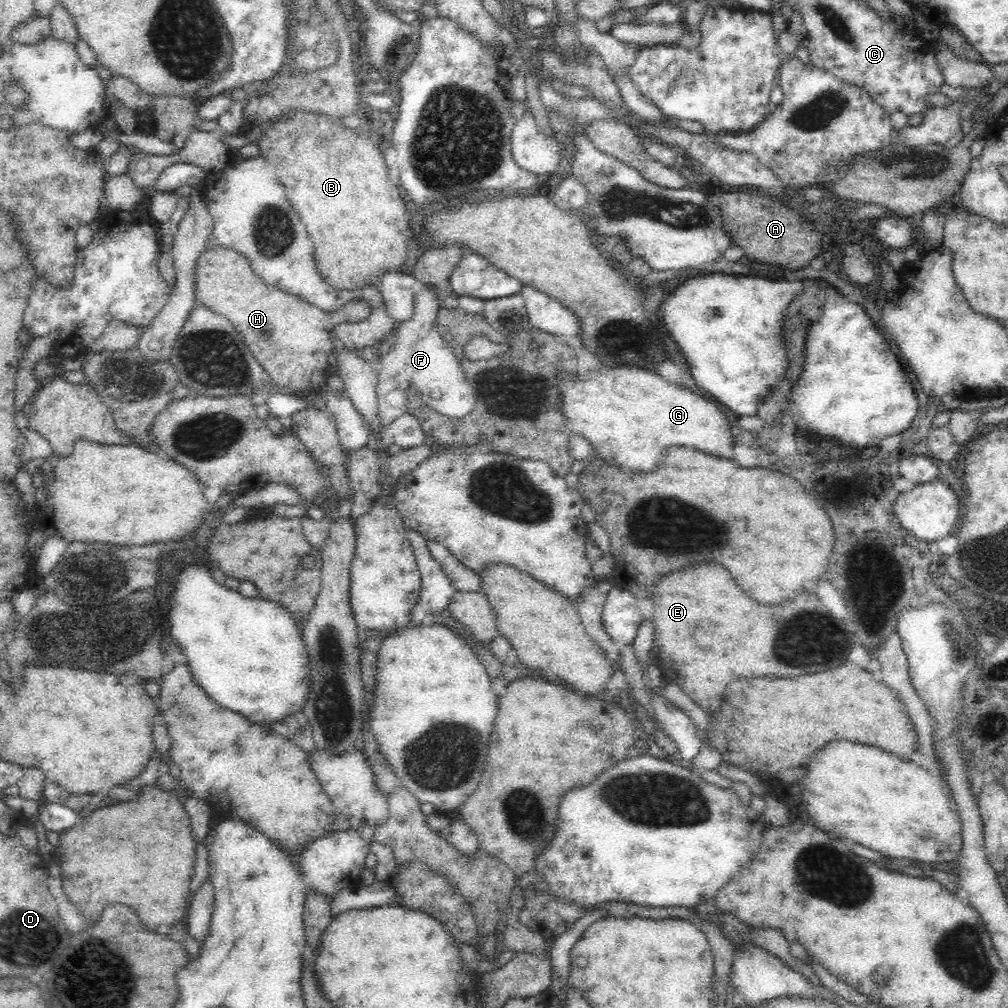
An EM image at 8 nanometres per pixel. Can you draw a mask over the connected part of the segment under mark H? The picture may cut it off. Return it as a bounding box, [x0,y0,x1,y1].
[195,248,370,393]

